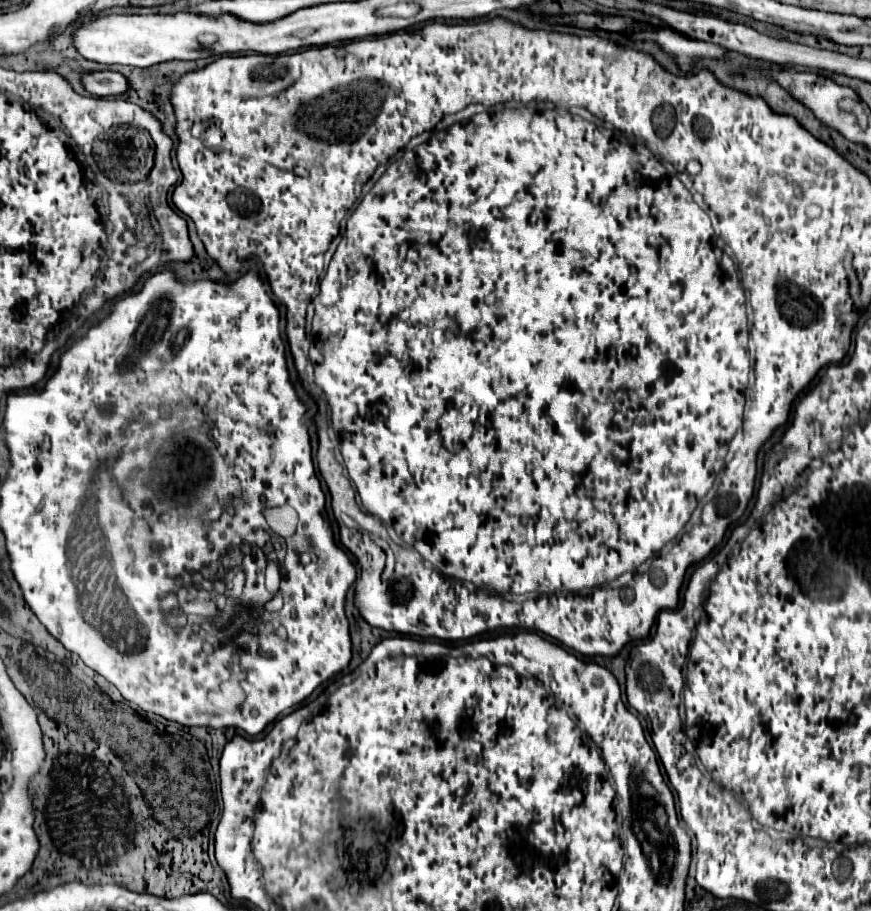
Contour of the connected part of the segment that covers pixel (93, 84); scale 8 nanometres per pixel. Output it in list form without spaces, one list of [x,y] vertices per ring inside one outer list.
[[[91,72],[83,76],[83,84],[93,96],[119,96],[129,88],[129,80],[119,72]]]

